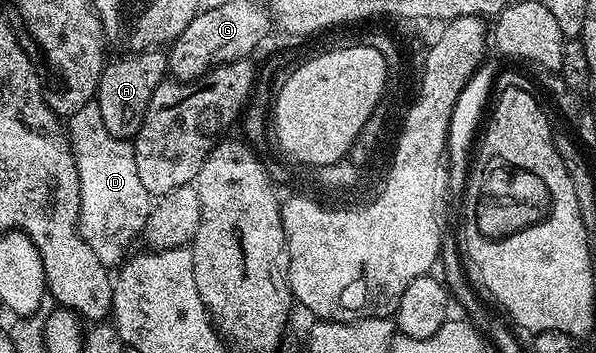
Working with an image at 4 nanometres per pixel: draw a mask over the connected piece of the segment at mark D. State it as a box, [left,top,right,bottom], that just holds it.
[67,100,151,268]

